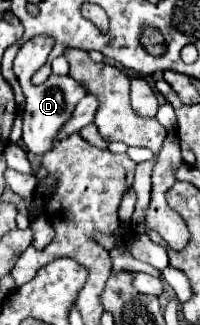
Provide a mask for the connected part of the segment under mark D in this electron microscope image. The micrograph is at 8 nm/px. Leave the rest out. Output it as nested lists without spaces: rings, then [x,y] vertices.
[[[50,74],[50,78],[44,84],[34,86],[30,80],[19,80],[22,92],[26,96],[26,106],[22,112],[22,140],[26,142],[28,150],[32,154],[46,154],[54,146],[54,136],[60,132],[60,128],[70,120],[76,104],[86,96],[86,90],[78,86],[78,82],[70,76],[58,76]]]

